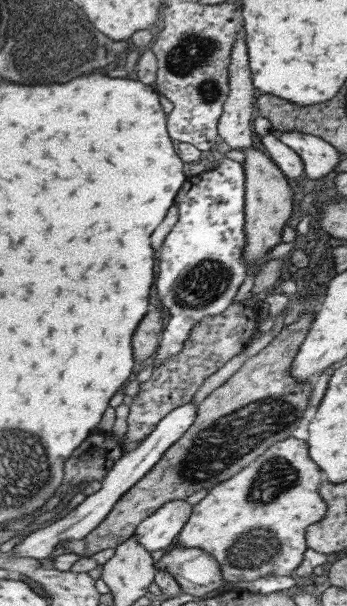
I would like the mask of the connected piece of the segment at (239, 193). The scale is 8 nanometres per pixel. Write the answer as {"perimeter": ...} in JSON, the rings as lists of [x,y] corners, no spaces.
{"perimeter":[[[224,158],[220,164],[208,171],[188,177],[181,190],[177,193],[179,222],[173,226],[173,230],[167,234],[161,254],[159,254],[159,274],[155,280],[157,298],[165,300],[163,306],[167,306],[169,320],[165,324],[158,344],[158,350],[152,358],[152,364],[163,364],[171,356],[179,354],[183,350],[185,340],[189,340],[191,330],[195,324],[199,324],[205,316],[217,316],[233,303],[237,290],[247,276],[248,269],[242,253],[245,247],[245,169],[243,163]]]}

